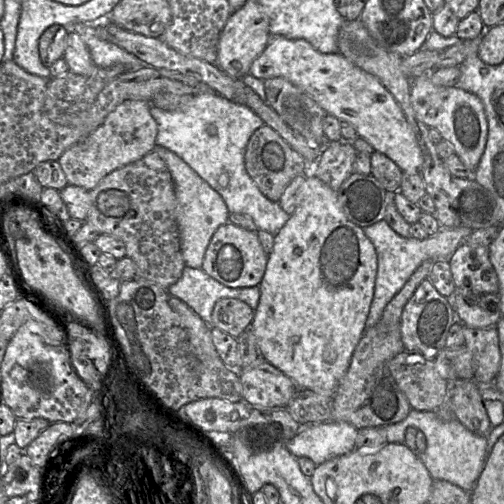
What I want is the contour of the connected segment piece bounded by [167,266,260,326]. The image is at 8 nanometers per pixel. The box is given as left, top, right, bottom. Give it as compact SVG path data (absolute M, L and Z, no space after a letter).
M185 266L179 280L167 289L169 295L185 302L209 326L216 302L222 298L235 298L248 304L254 311L260 299L259 286L245 288L227 287L201 268Z

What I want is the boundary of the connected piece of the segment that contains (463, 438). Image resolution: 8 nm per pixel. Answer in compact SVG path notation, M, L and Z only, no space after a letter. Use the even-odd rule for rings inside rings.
M412 409L404 420L382 427L387 443L404 443L405 431L408 427L421 430L426 437L427 447L418 457L432 479L446 480L469 493L474 489L488 456L487 437L471 432L458 419L442 420L435 411Z

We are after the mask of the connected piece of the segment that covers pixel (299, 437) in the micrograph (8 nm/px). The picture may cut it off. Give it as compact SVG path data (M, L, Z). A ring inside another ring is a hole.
M327 421L303 426L284 446L296 458L307 457L315 465L356 449L358 429L346 422Z

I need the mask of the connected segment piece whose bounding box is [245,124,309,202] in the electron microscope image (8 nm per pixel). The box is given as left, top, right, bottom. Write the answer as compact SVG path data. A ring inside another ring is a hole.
M264 124L250 137L245 150L245 167L253 182L269 200L278 202L287 185L297 176L305 174L309 164L270 126Z

